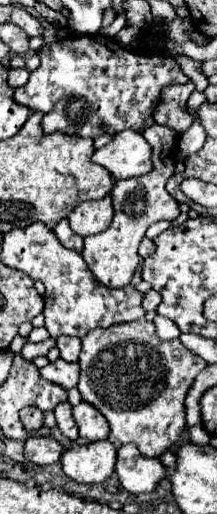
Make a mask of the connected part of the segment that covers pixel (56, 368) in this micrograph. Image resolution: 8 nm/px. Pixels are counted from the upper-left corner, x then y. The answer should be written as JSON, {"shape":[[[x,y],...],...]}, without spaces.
{"shape":[[[58,358],[56,362],[50,362],[48,366],[40,368],[40,376],[70,390],[78,384],[78,364],[64,362],[62,358]]]}

